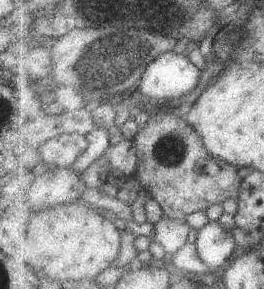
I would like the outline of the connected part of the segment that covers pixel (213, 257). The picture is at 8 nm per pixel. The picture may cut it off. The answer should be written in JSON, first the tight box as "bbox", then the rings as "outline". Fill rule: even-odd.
{"bbox":[195,221,237,270],"outline":[[[210,221],[199,230],[195,243],[200,258],[210,270],[216,270],[226,264],[237,250],[235,234],[219,221]]]}

